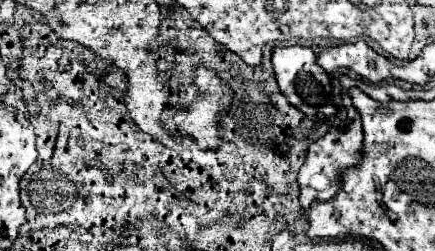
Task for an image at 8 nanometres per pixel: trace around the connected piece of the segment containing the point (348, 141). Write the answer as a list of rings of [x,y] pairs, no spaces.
[[[328,130],[320,140],[310,144],[304,166],[298,172],[300,204],[304,210],[308,210],[312,200],[328,200],[338,192],[338,174],[342,174],[346,166],[354,166],[358,162],[360,148],[362,148],[362,132],[344,132],[344,130]]]

